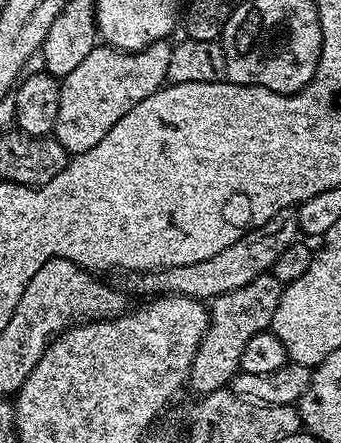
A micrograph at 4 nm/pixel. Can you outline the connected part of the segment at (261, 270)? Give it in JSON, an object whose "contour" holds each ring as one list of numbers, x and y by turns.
{"contour":[[293,208,282,209,282,213,274,213,266,225,246,233,234,245,222,249,222,253,214,253,206,261,198,261,196,265,178,265,167,267,165,271,141,271,127,276,128,283,136,291,153,291,153,296,185,295,191,299,211,301,217,295,230,293,234,289,242,289,242,285,250,285,254,277,267,275,272,270,274,261,286,253,291,243,297,242,301,229,296,224,296,213]]}

